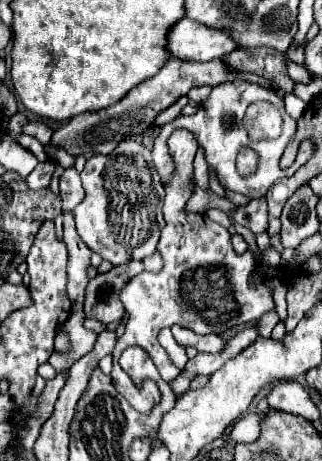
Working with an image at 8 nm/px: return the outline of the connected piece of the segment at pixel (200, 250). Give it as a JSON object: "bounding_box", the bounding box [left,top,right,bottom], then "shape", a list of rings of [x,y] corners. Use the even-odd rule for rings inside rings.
{"bounding_box":[113,130,275,382],"shape":[[[175,130],[169,138],[169,152],[175,160],[177,170],[171,182],[165,186],[167,194],[163,216],[167,224],[157,246],[165,264],[161,272],[141,272],[139,276],[127,280],[127,284],[123,286],[119,300],[129,312],[129,320],[125,326],[125,334],[117,340],[113,350],[113,362],[119,362],[119,356],[127,346],[143,348],[153,358],[165,382],[175,380],[181,370],[169,360],[167,352],[157,340],[157,334],[163,328],[197,326],[197,334],[223,334],[233,326],[259,320],[263,314],[275,310],[273,290],[267,284],[251,282],[251,276],[257,268],[253,252],[245,250],[245,254],[235,254],[235,250],[231,248],[231,236],[223,226],[211,222],[205,214],[185,212],[185,204],[193,194],[191,180],[193,158],[197,152],[195,138],[187,130]],[[183,300],[197,300],[197,312]]]}

